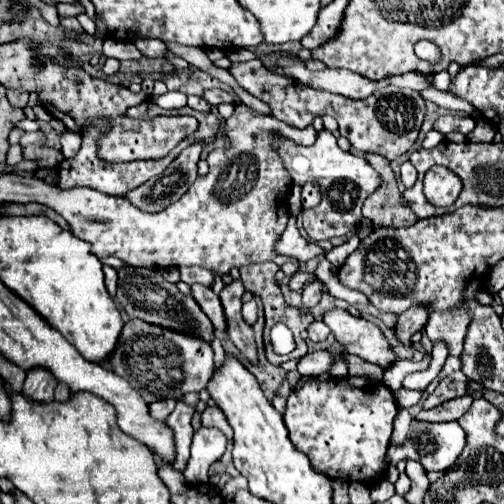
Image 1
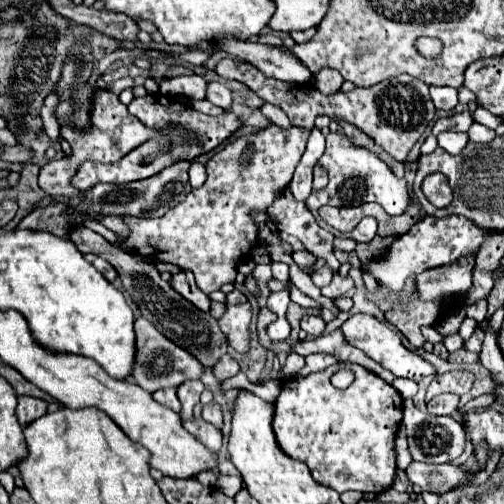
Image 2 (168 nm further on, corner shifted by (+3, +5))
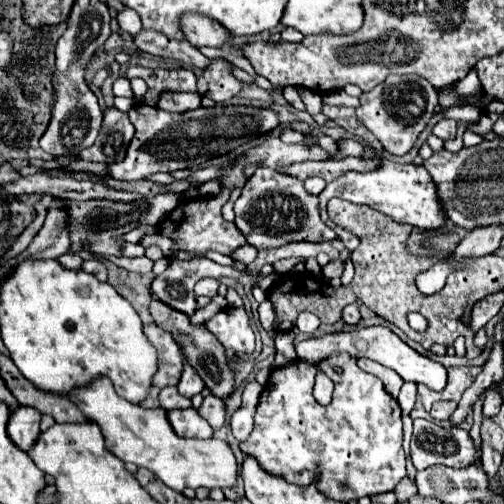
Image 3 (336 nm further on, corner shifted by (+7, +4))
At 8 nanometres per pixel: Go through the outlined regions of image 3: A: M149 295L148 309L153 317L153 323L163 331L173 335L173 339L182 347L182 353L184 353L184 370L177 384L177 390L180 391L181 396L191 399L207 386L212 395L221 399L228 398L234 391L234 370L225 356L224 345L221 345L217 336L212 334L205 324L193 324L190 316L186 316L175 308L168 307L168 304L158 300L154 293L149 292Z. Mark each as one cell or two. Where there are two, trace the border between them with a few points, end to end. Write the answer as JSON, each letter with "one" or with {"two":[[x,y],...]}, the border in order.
{"A":{"two":[[185,359],[195,372],[206,385]]}}

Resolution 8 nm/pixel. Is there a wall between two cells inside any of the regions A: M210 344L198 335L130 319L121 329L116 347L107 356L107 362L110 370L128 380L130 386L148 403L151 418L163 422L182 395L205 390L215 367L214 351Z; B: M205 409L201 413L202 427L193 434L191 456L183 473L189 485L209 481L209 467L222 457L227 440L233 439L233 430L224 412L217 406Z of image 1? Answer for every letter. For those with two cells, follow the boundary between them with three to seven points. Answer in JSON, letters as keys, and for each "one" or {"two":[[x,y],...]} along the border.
{"A":{"two":[[177,400],[173,397],[167,397],[153,400],[148,404]]},"B":{"two":[[202,427],[215,427],[228,439]]}}

